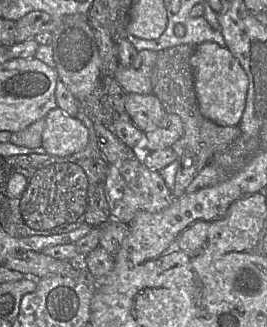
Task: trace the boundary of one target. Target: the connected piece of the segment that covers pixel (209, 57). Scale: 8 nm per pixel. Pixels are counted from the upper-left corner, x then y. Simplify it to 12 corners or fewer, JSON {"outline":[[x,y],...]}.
{"outline":[[195,47],[190,65],[201,114],[239,125],[248,77],[231,51]]}

